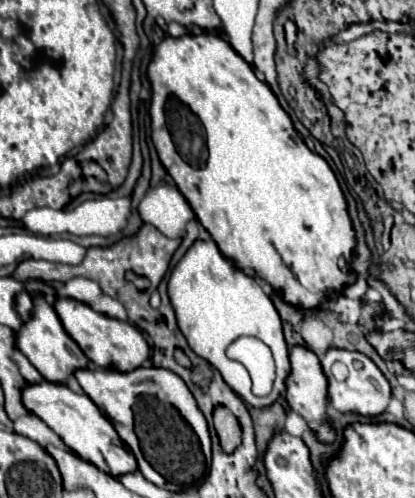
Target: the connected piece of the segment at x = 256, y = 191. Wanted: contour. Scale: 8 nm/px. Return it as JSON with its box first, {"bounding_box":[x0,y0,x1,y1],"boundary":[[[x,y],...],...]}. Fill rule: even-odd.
{"bounding_box":[146,32,356,308],"boundary":[[[216,32],[184,34],[182,38],[172,38],[170,34],[164,34],[162,42],[154,48],[154,54],[152,54],[148,68],[146,68],[146,76],[152,84],[150,120],[152,120],[152,142],[156,146],[156,152],[160,156],[166,172],[172,176],[174,184],[178,186],[178,190],[184,194],[184,198],[192,206],[200,224],[210,232],[212,240],[218,244],[220,252],[226,258],[234,260],[238,268],[242,268],[242,270],[250,268],[250,270],[254,270],[254,274],[258,278],[268,282],[272,288],[282,290],[284,300],[294,306],[316,308],[324,300],[328,300],[330,294],[340,292],[344,286],[344,274],[350,274],[346,268],[342,268],[342,256],[348,262],[352,258],[352,250],[356,244],[352,222],[350,222],[350,216],[346,210],[344,194],[342,194],[340,184],[338,184],[332,168],[328,166],[328,162],[322,156],[318,156],[316,152],[310,152],[308,146],[304,144],[304,140],[298,136],[298,132],[292,126],[290,116],[280,106],[280,102],[274,96],[274,92],[270,90],[270,86],[266,82],[258,80],[252,66],[238,52],[234,52],[234,48],[226,42],[224,36],[220,36]]]}

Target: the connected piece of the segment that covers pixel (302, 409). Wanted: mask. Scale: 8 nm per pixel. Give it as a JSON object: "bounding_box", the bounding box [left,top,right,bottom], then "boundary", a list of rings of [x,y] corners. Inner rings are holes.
{"bounding_box":[286,346,336,442],"boundary":[[[292,346],[290,348],[290,374],[286,378],[286,400],[294,412],[298,412],[308,426],[318,434],[322,442],[332,442],[336,438],[334,430],[328,424],[326,416],[326,402],[328,402],[328,380],[322,372],[320,360],[312,350],[304,346]]]}

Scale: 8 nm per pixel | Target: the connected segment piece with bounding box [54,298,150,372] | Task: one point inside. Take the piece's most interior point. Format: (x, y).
(106, 341)

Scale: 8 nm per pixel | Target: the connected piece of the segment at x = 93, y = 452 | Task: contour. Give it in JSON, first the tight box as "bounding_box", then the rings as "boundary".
{"bounding_box":[22,378,136,476],"boundary":[[[42,378],[40,382],[26,384],[22,388],[22,402],[30,412],[34,412],[40,420],[44,420],[74,454],[78,454],[82,460],[92,462],[102,472],[110,476],[118,476],[136,470],[134,454],[118,438],[110,420],[98,410],[98,406],[86,394],[72,392],[66,384],[48,382]]]}

